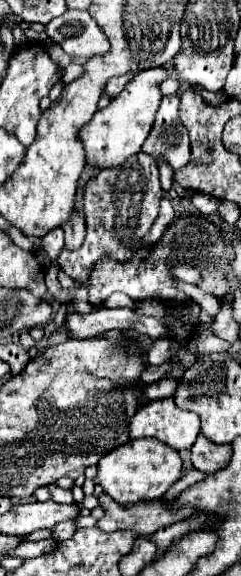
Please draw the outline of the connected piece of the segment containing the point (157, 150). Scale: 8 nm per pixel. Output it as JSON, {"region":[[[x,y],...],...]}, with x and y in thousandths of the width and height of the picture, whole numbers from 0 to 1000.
{"region":[[[676,168],[643,217],[585,259],[593,266],[618,266],[635,273],[685,269],[693,283],[718,293],[768,290],[793,269],[784,238],[743,210],[734,186],[743,186],[743,168]]]}

